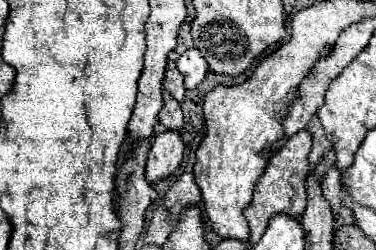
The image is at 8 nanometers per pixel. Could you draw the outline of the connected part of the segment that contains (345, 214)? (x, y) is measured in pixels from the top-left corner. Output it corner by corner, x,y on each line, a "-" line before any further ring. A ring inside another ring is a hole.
341,208
339,212
337,212
337,218
335,218
335,228
337,230
341,230
341,228
345,228
345,226
355,226
357,222
355,222
355,218
353,218
353,210
349,210
349,208

